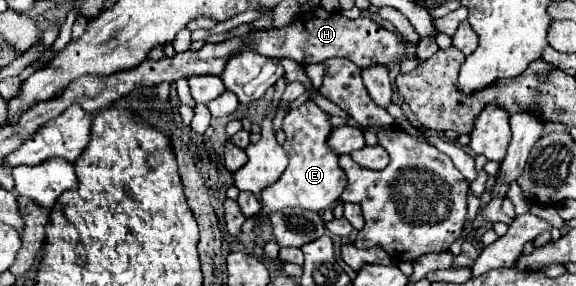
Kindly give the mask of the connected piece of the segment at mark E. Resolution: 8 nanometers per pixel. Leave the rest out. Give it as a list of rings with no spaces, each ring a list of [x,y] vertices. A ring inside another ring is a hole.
[[[307,100],[303,106],[291,110],[283,120],[283,130],[287,136],[283,148],[289,156],[289,164],[277,182],[273,182],[271,186],[261,190],[261,194],[259,194],[261,212],[257,214],[257,218],[249,218],[243,224],[245,234],[253,232],[259,224],[263,224],[263,220],[269,218],[271,212],[277,212],[283,208],[301,206],[303,210],[319,210],[321,212],[341,198],[341,192],[347,184],[347,176],[337,164],[339,156],[333,154],[333,150],[329,150],[325,146],[325,140],[331,132],[329,114],[325,114],[313,100]]]

